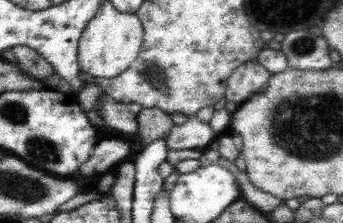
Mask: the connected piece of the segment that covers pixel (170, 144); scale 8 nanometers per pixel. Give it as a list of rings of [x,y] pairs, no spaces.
[[[196,116],[189,117],[181,126],[174,125],[166,134],[167,150],[189,150],[209,146],[218,138],[210,123],[203,123]]]

